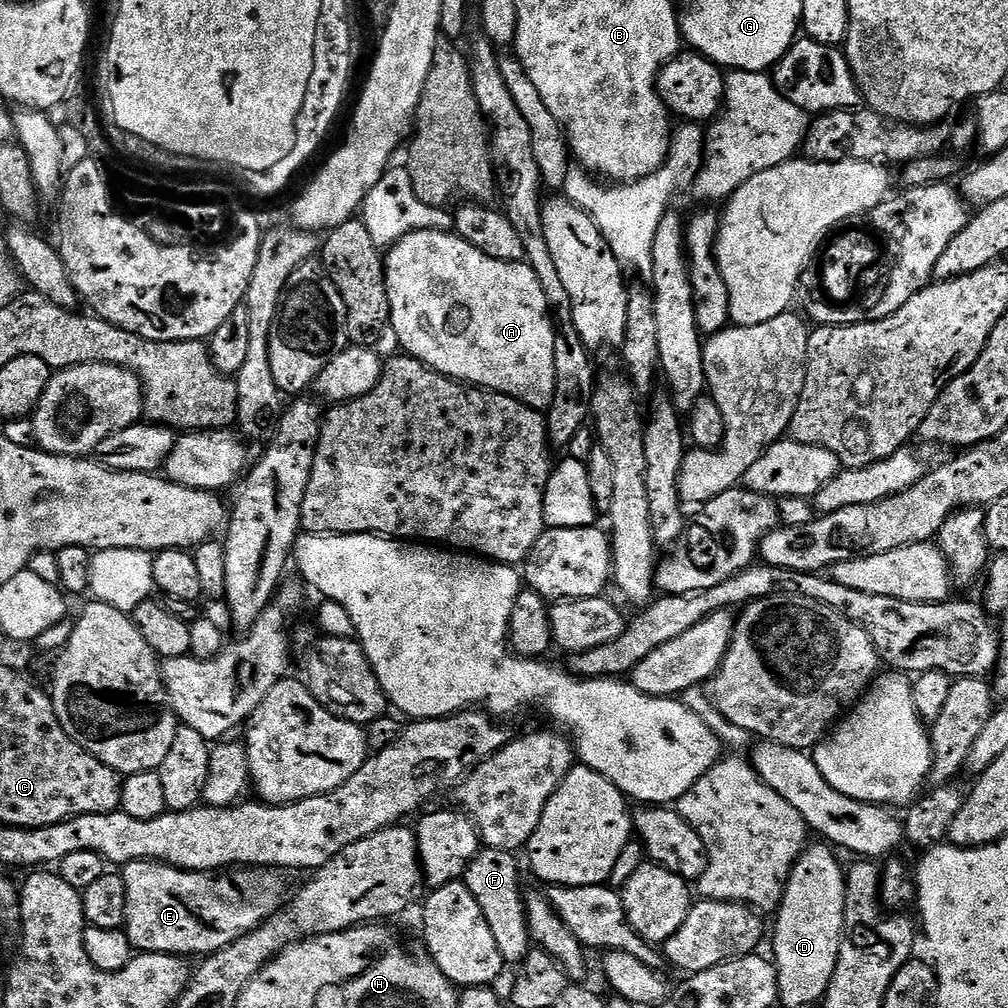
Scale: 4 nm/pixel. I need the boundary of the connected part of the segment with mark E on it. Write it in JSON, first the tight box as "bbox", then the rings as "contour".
{"bbox":[123,860,286,958],"contour":[[[135,860],[123,865],[126,882],[124,932],[137,953],[161,952],[167,956],[203,958],[238,942],[286,903],[284,884],[275,871],[248,874],[240,892],[220,893],[206,872],[183,872],[160,860]]]}

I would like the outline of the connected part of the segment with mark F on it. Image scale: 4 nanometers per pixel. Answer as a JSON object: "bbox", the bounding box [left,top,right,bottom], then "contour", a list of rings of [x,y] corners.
{"bbox":[462,847,530,966],"contour":[[[481,847],[462,877],[462,882],[470,890],[470,894],[474,894],[474,902],[478,902],[478,906],[482,906],[482,914],[486,918],[487,925],[490,926],[491,933],[494,934],[494,942],[498,942],[498,950],[502,954],[502,958],[512,966],[519,965],[530,947],[528,919],[524,909],[526,896],[525,893],[520,893],[520,868],[516,865],[516,859],[517,857],[513,853],[506,850]]]}

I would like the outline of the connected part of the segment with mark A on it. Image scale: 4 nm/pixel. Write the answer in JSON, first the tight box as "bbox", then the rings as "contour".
{"bbox":[384,228,556,410],"contour":[[[436,228],[418,229],[416,232],[408,233],[399,241],[387,249],[384,256],[384,277],[386,278],[386,286],[388,287],[388,301],[390,302],[390,314],[392,315],[392,323],[390,325],[391,335],[396,335],[396,340],[401,344],[403,351],[409,356],[413,356],[416,360],[433,372],[440,372],[444,376],[449,376],[452,380],[459,380],[463,383],[473,385],[478,388],[487,388],[494,392],[504,392],[507,396],[512,396],[515,400],[521,400],[524,404],[537,410],[546,410],[550,406],[550,402],[554,398],[554,338],[556,331],[552,329],[552,314],[548,311],[548,303],[546,302],[546,294],[542,294],[542,282],[538,282],[538,274],[534,274],[534,270],[526,262],[515,260],[514,262],[502,262],[498,258],[490,258],[486,254],[482,254],[482,250],[478,250],[470,242],[466,242],[455,231],[440,231]]]}

